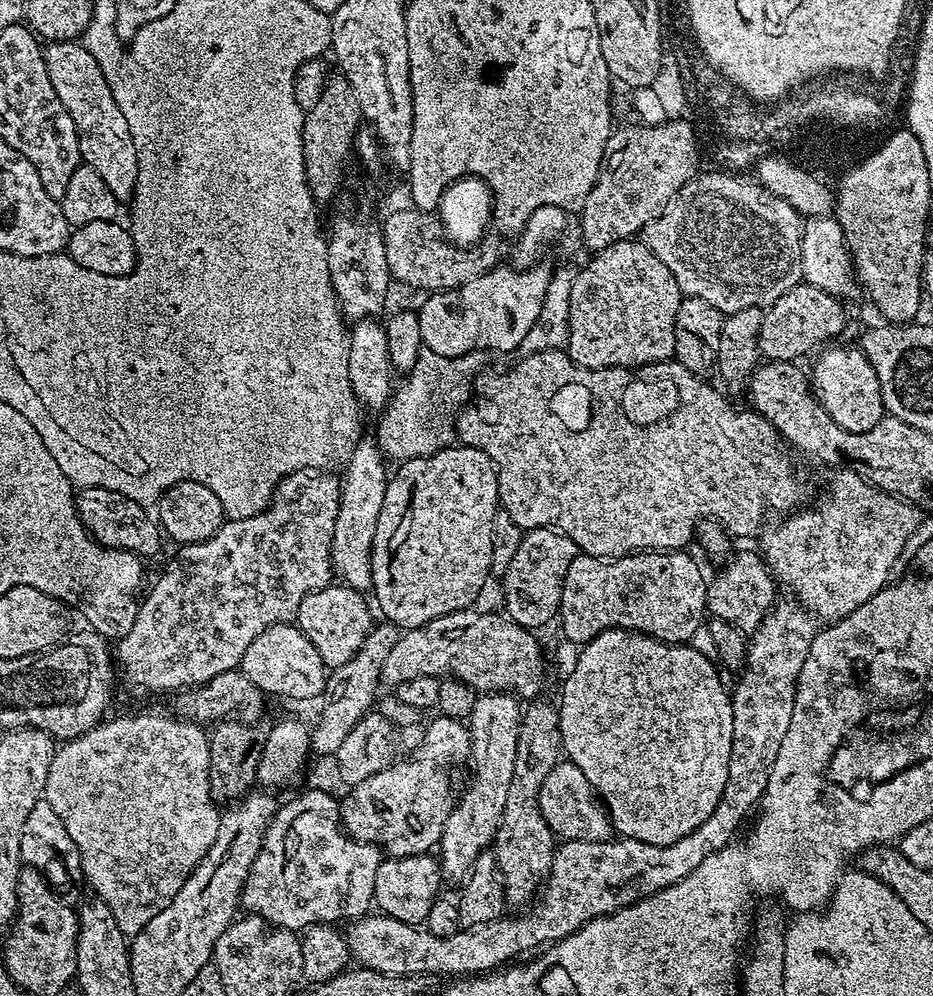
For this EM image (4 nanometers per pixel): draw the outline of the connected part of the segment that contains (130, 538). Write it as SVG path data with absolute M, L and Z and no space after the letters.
M82 488L75 493L76 509L82 526L96 543L104 548L117 548L132 552L135 556L147 558L160 552L162 529L153 513L143 508L139 499L118 494L105 488Z

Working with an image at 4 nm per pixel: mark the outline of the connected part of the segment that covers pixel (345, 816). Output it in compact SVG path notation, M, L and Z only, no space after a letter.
M437 715L428 724L420 749L412 760L397 759L386 770L378 770L366 782L347 789L339 801L340 825L353 840L372 844L389 857L423 856L437 847L446 822L456 807L458 792L452 789L452 768L472 754L468 729L459 720Z

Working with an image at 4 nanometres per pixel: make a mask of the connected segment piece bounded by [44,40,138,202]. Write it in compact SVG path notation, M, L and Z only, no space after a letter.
M70 40L49 43L44 48L44 61L54 94L58 94L70 118L74 118L81 161L102 177L102 182L106 182L110 194L114 194L118 202L131 201L136 195L138 182L138 154L134 150L134 138L126 126L126 118L122 118L122 110L118 110L114 94L110 94L102 66L94 62L94 54L90 54L83 43Z

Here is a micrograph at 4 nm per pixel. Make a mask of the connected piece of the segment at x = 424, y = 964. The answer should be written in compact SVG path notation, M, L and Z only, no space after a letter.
M736 716L736 733L732 739L733 754L726 778L726 790L722 790L722 798L714 814L706 818L706 822L702 822L702 826L698 826L698 830L694 830L686 838L670 846L654 846L627 838L613 838L606 842L563 841L553 855L552 869L549 870L548 878L542 885L544 904L533 903L532 916L505 914L489 924L478 925L471 930L458 930L453 936L439 936L430 931L427 926L407 924L393 916L383 914L357 916L346 928L351 959L359 967L378 970L382 974L391 976L464 978L469 974L488 974L520 958L515 956L520 956L523 952L535 953L545 946L555 944L557 940L565 940L571 932L577 932L579 928L586 926L592 920L597 920L599 916L609 916L612 912L629 908L631 904L636 904L642 898L653 896L682 882L682 878L686 878L688 874L694 874L694 870L698 870L712 854L737 839L739 832L736 831L739 830L740 823L748 815L751 817L754 809L764 799L770 770L774 766L774 758L778 758L782 738L786 738L786 730L790 730L790 716Z

